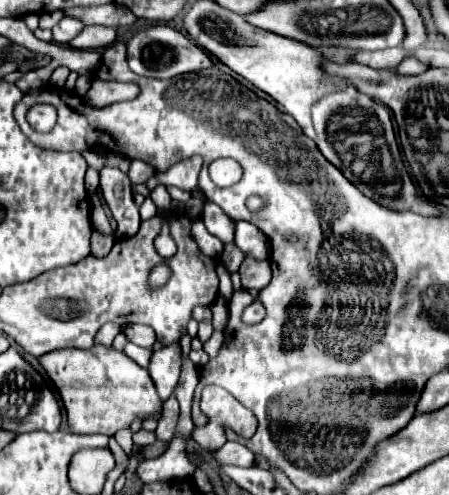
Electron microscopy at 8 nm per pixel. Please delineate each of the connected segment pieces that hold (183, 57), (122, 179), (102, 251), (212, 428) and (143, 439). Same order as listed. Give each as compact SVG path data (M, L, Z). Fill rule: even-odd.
M150 26L146 30L138 30L130 38L130 62L128 62L128 66L134 74L140 74L140 76L172 78L176 74L210 68L212 60L198 44L194 44L194 40L186 38L182 32L178 32L170 26Z
M104 166L100 170L100 188L114 220L118 222L118 228L116 228L118 238L134 236L140 228L140 214L132 198L130 178L118 168Z
M92 232L92 254L94 256L106 256L114 244L112 236L98 236L98 232Z
M206 424L206 426L194 426L192 438L204 448L204 450L218 450L220 446L226 444L226 434L220 426L216 424Z
M143 429L139 430L132 436L134 445L143 447L151 445L156 441L156 435L154 432L147 432Z

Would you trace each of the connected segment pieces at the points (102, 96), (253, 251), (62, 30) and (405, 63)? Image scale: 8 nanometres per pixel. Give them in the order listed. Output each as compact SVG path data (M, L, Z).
M94 80L84 98L86 98L86 104L88 104L88 106L104 108L104 106L110 106L110 104L114 104L114 102L130 100L130 96L134 96L134 94L138 94L138 86L136 86L136 84Z
M236 222L236 246L244 252L244 256L250 256L254 260L268 260L268 240L250 222Z
M64 16L64 18L52 28L54 42L58 42L58 44L68 44L68 42L70 42L82 28L84 28L84 24L82 24L80 20Z
M408 56L408 58L404 58L402 62L400 62L400 66L396 68L400 74L418 74L418 72L424 72L426 70L426 66L420 62L420 60L416 60L414 56Z

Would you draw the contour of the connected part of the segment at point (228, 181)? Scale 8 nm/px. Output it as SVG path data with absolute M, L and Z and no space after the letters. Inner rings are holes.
M220 158L210 164L210 178L220 188L236 184L240 180L240 176L242 176L242 168L232 158Z

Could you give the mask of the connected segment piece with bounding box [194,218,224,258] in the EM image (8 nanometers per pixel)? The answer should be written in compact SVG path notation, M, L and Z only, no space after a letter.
M200 218L194 222L194 240L196 240L198 248L206 256L212 256L212 258L220 258L222 256L222 250L224 250L222 242L206 230L206 226L204 226L204 222Z

